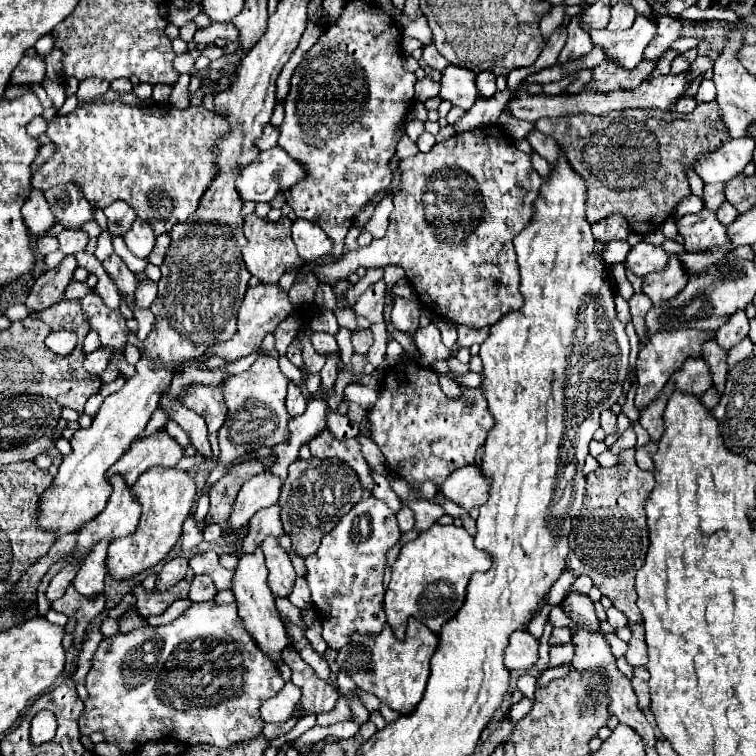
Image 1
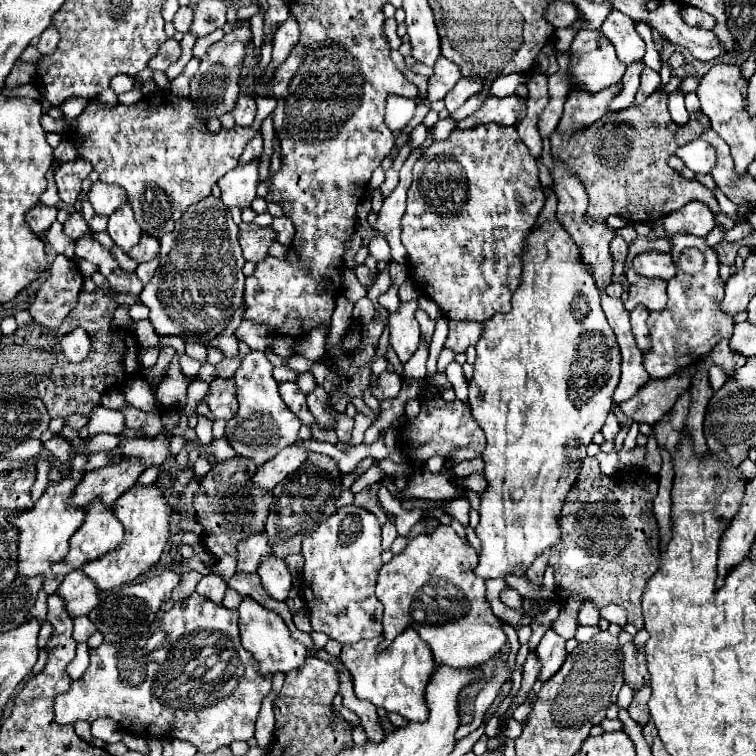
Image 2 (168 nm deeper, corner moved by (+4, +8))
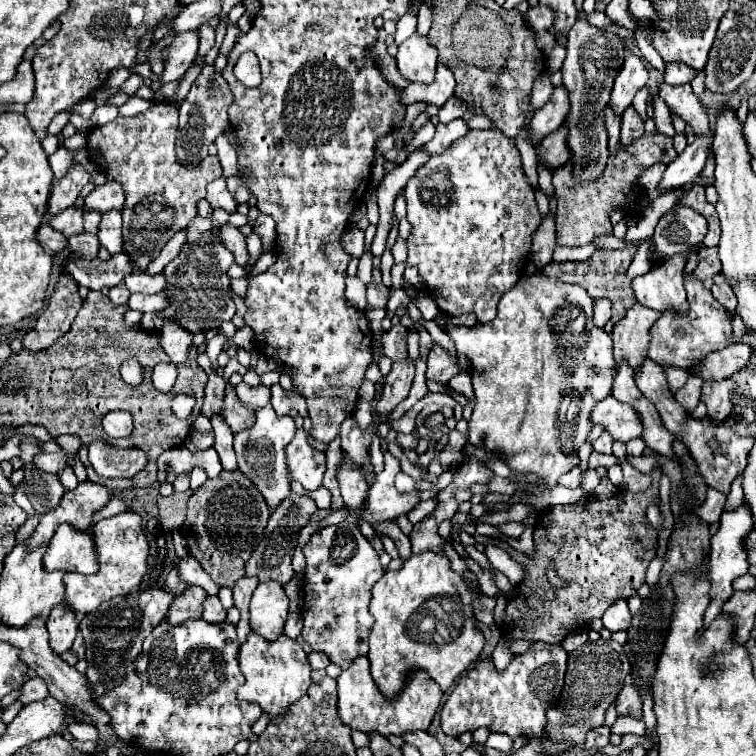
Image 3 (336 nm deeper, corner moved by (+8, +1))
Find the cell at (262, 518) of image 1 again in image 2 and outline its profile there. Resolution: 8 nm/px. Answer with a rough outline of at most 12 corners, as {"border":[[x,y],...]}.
{"border":[[266,532],[238,544],[236,570],[254,574],[272,554]]}

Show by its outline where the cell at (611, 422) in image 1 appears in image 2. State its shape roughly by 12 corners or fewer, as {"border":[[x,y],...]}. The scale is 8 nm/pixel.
{"border":[[614,414],[606,418],[602,436],[612,440],[620,432]]}

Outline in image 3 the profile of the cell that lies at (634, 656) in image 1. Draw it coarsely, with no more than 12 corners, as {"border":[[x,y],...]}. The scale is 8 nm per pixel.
{"border":[[628,683],[616,699],[618,715],[642,719],[636,685]]}

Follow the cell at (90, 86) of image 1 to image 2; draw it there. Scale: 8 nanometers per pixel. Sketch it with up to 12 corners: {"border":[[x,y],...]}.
{"border":[[68,98],[60,106],[66,118],[76,118],[88,100]]}

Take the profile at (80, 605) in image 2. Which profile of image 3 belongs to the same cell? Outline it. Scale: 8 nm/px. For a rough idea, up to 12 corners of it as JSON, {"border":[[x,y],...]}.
{"border":[[68,603],[54,605],[46,625],[52,651],[68,651],[78,617]]}

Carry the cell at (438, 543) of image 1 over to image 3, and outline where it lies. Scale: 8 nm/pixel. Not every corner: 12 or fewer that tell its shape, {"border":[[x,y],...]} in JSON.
{"border":[[420,553],[372,587],[370,673],[448,691],[486,639],[476,575]]}

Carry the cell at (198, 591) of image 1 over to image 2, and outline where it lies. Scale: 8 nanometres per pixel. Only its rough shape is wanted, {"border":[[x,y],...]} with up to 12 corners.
{"border":[[208,574],[196,592],[216,604],[222,604],[226,584]]}

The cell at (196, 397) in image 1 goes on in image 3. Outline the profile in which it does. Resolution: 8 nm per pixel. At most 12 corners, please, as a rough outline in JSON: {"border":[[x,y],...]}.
{"border":[[226,383],[218,413],[236,433],[252,427],[254,409],[244,405],[234,387]]}

